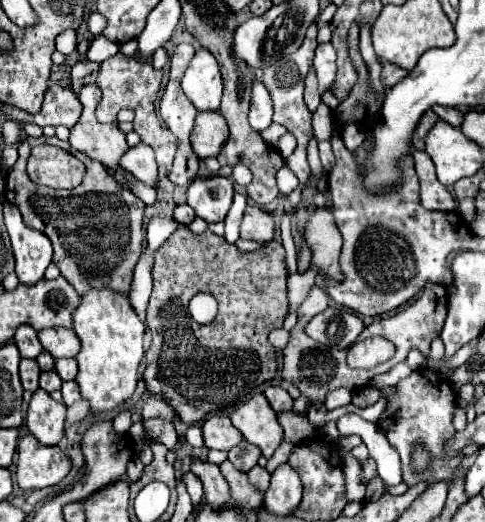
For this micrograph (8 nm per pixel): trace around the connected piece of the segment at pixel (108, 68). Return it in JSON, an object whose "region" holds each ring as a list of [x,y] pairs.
{"region":[[[120,52],[105,60],[97,74],[97,86],[103,92],[103,98],[97,106],[99,120],[115,122],[119,108],[131,108],[135,112],[133,130],[139,134],[141,142],[149,144],[155,150],[155,158],[159,164],[159,180],[169,174],[177,146],[179,146],[179,140],[171,134],[171,130],[161,128],[161,122],[157,120],[157,114],[155,114],[155,98],[157,98],[157,92],[161,86],[161,78],[163,78],[161,70],[155,70],[151,64],[147,64],[135,56],[124,56]]]}

